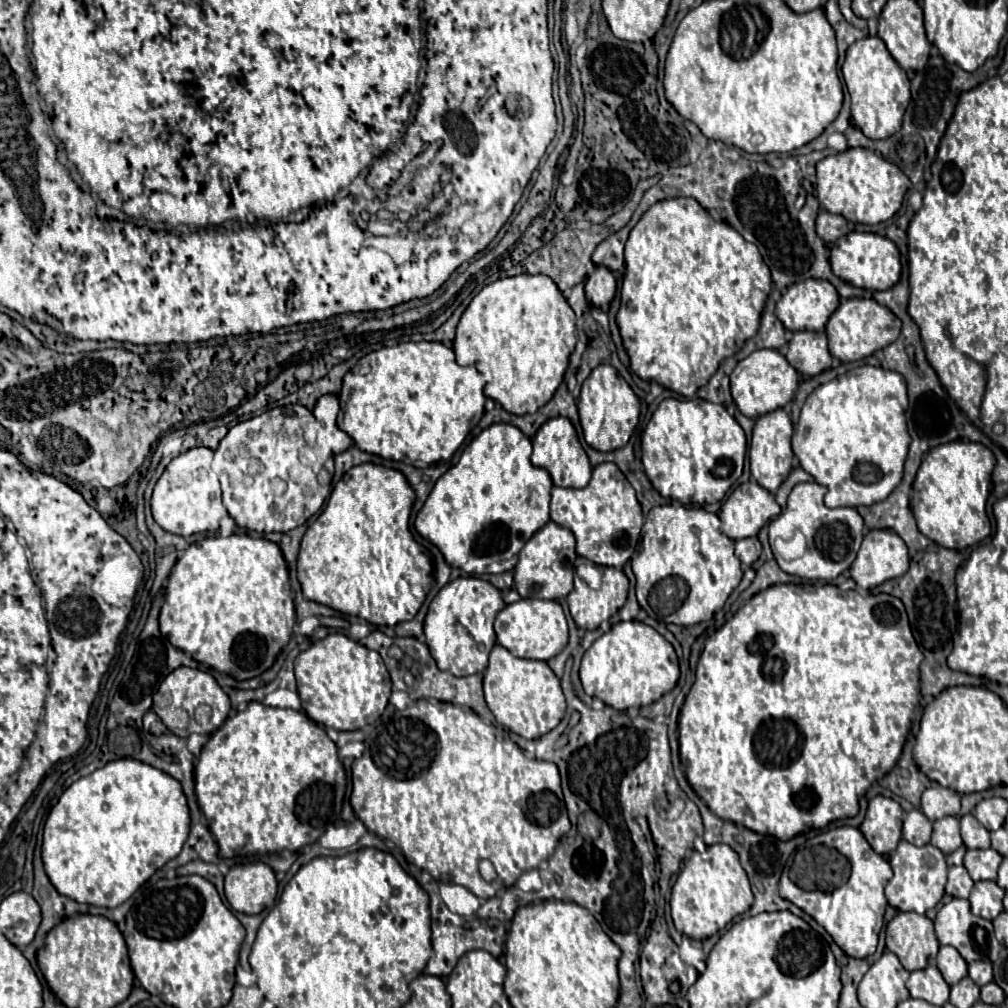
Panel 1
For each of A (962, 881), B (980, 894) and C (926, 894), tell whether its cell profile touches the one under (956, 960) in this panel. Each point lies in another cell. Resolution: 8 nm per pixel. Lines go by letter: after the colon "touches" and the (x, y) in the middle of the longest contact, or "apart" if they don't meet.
A: apart
B: apart
C: apart

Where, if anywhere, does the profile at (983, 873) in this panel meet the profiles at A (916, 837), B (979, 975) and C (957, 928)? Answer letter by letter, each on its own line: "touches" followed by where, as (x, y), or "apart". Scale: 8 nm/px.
A: apart
B: apart
C: apart

